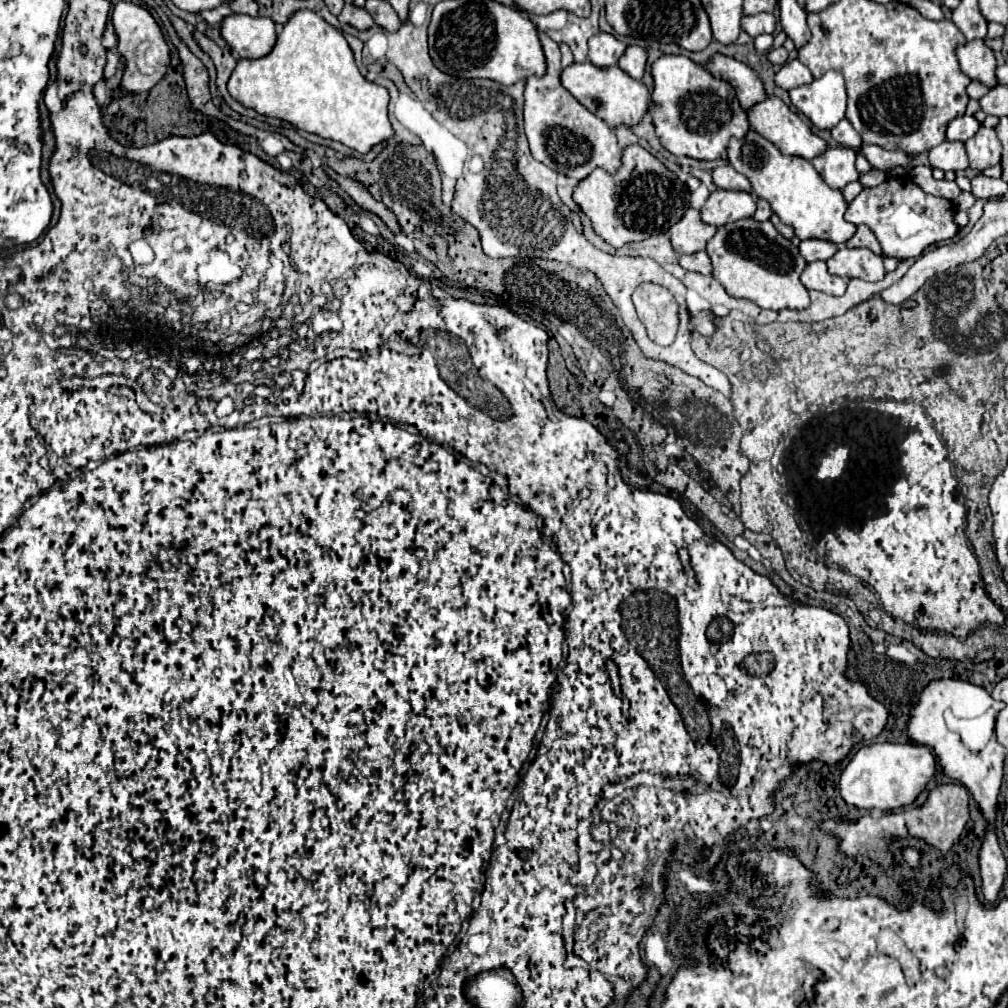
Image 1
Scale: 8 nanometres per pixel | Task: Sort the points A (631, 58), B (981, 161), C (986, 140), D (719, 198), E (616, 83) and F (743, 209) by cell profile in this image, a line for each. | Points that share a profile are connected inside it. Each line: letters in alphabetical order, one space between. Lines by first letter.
A
B C
D F
E

